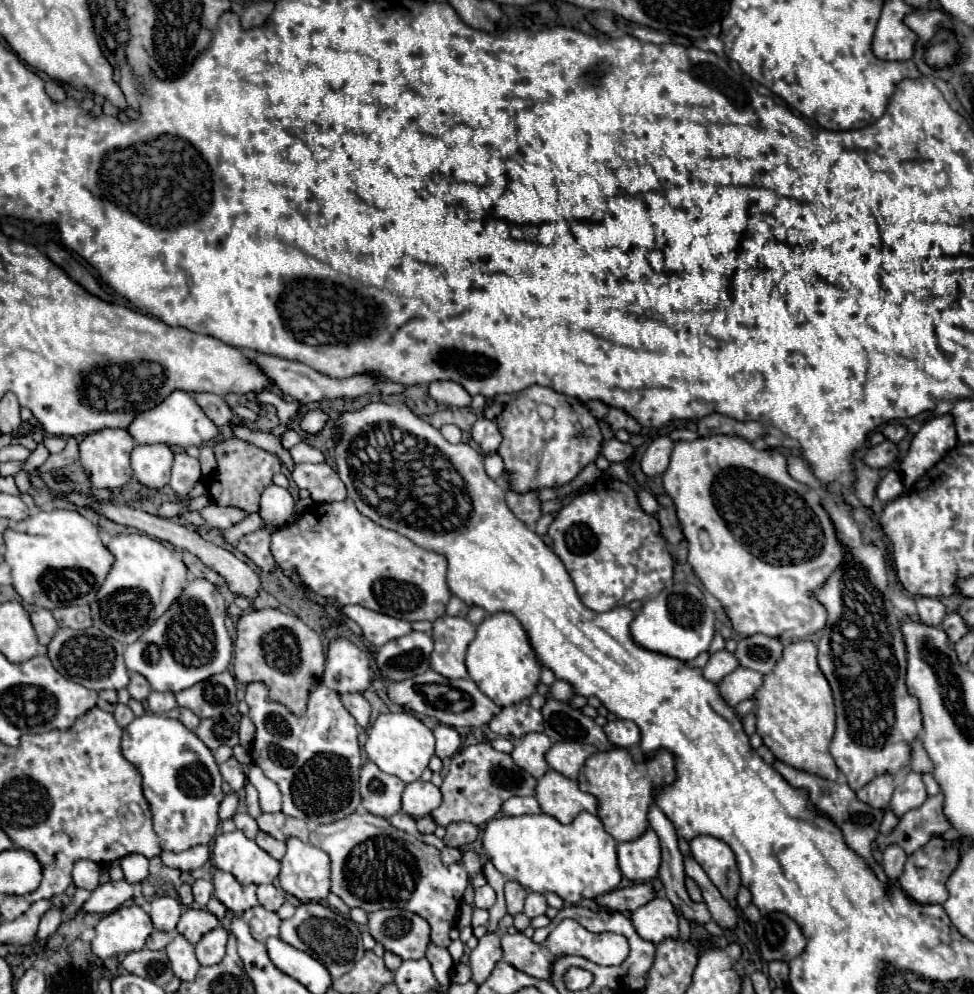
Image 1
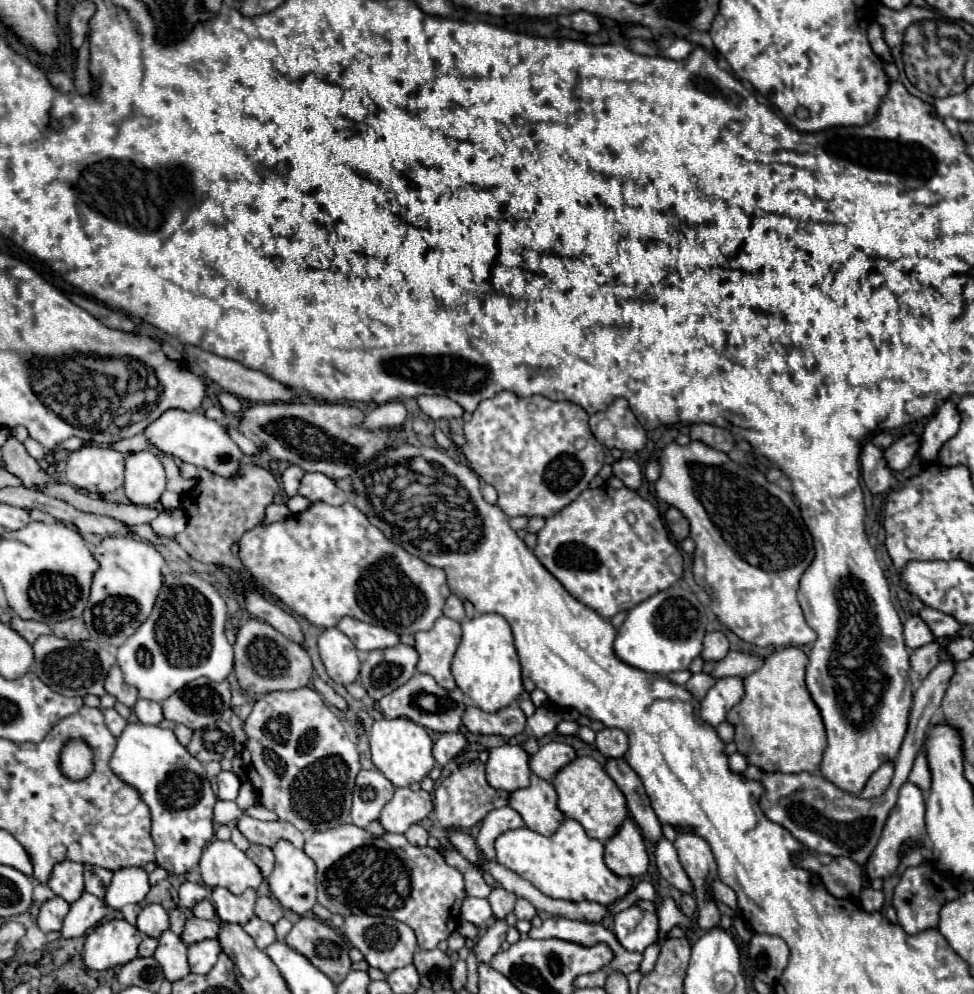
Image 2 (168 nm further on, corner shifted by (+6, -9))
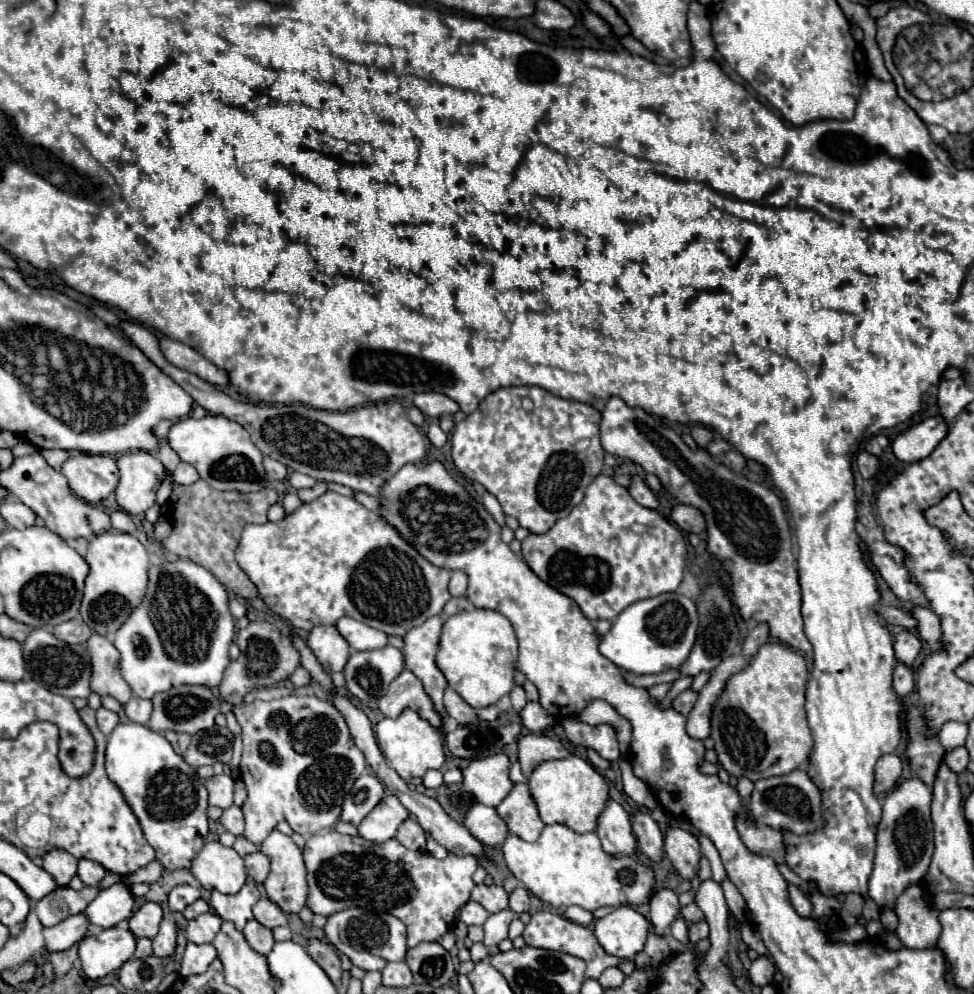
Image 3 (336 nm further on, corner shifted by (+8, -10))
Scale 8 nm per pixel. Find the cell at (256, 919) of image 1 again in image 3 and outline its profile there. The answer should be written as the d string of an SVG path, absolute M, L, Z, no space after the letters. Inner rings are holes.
M250 919L248 925L244 927L244 937L250 943L250 947L254 951L258 951L260 955L268 955L272 945L274 945L274 937L272 931L264 925L260 925L256 919Z

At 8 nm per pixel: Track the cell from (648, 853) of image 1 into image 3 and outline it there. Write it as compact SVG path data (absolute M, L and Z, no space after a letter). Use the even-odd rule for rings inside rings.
M612 799L608 801L608 807L604 809L604 813L598 819L596 835L602 843L602 849L608 855L614 855L614 857L634 855L636 837L632 833L630 815L616 801L612 801Z

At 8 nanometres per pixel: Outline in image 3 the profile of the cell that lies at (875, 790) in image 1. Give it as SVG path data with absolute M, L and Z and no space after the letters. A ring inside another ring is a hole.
M882 755L876 763L876 781L874 781L874 793L880 795L880 793L886 793L890 791L898 777L902 773L902 761L898 755Z

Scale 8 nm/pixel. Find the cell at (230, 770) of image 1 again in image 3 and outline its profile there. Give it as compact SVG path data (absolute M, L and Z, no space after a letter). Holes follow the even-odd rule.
M214 775L212 779L208 779L206 789L210 793L208 803L228 809L232 805L232 793L234 793L234 779L230 775Z

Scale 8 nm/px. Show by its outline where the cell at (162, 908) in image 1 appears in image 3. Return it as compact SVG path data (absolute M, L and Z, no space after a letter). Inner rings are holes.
M144 903L130 917L130 931L134 937L154 937L158 933L158 925L162 921L162 907L158 903Z

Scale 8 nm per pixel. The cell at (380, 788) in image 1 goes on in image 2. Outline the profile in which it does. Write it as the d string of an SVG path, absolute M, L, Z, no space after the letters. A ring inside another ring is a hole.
M360 770L354 786L352 802L352 822L360 828L366 828L376 820L384 804L392 798L394 786L378 770Z

